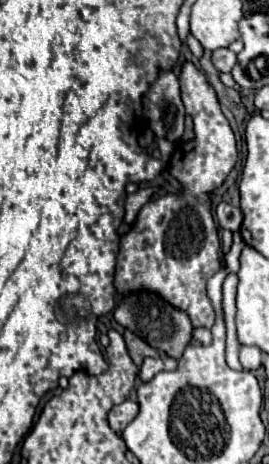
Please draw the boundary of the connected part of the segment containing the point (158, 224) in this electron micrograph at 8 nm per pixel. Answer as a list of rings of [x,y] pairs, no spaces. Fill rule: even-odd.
[[[192,61],[182,63],[180,91],[186,115],[194,121],[194,137],[175,148],[168,172],[181,182],[184,193],[152,199],[140,209],[132,231],[122,237],[114,283],[122,295],[136,291],[136,287],[156,291],[168,299],[168,303],[186,311],[194,327],[210,329],[216,315],[206,297],[206,281],[220,269],[220,239],[212,217],[210,193],[224,183],[236,165],[238,149],[234,131],[220,109],[214,87]]]

